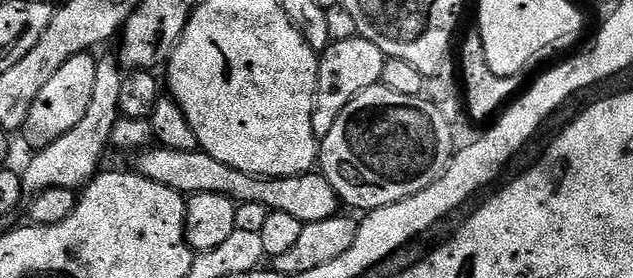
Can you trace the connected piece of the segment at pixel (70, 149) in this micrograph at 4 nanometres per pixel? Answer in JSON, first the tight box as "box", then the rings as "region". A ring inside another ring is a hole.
{"box":[21,56,126,194],"region":[[[105,56],[97,60],[95,70],[95,90],[91,94],[91,106],[87,106],[87,114],[75,130],[67,130],[63,138],[55,138],[51,146],[34,151],[33,161],[23,168],[21,181],[26,193],[36,194],[48,188],[84,189],[85,185],[98,175],[102,167],[101,155],[110,147],[109,135],[115,122],[121,116],[119,110],[119,93],[123,90],[126,73],[119,63],[118,57]]]}

